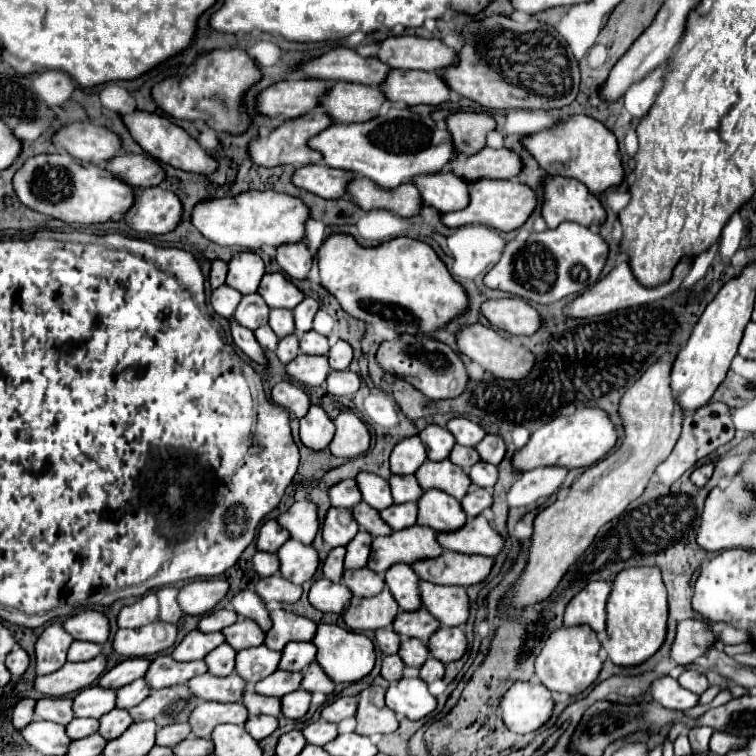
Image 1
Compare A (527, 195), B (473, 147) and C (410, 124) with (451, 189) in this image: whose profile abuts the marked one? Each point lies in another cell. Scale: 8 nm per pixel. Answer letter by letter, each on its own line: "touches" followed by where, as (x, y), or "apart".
A: touches (463, 207)
B: apart
C: touches (431, 174)

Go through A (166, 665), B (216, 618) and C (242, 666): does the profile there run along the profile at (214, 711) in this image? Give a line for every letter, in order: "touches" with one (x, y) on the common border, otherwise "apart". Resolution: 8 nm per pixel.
A: apart
B: apart
C: apart

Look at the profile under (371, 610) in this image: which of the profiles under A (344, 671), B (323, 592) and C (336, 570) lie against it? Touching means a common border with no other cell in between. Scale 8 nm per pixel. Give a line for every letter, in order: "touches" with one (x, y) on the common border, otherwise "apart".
A: touches (351, 629)
B: touches (347, 605)
C: apart

